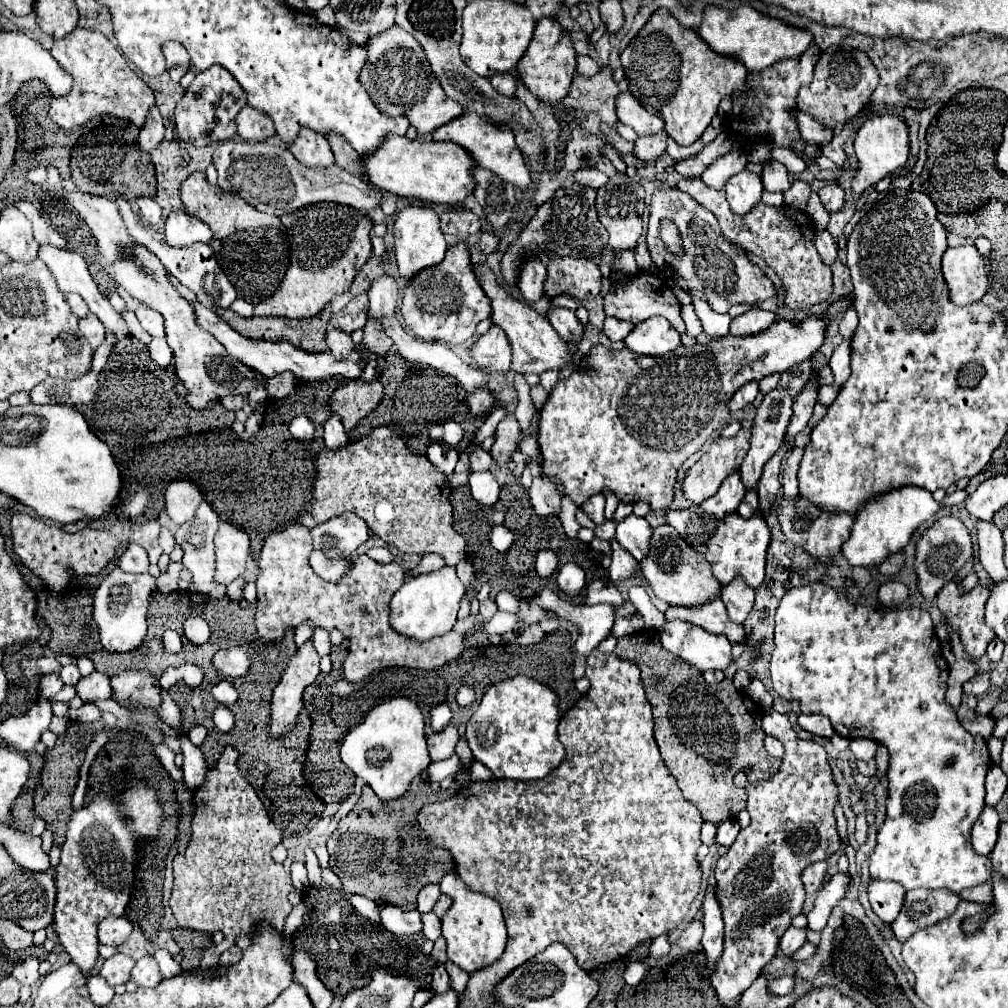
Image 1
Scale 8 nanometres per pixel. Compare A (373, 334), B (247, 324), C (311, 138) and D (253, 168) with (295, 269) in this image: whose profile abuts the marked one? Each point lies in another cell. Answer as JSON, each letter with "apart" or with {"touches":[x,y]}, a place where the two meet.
{"A":"apart","B":{"touches":[290,318]},"C":"apart","D":{"touches":[331,201]}}

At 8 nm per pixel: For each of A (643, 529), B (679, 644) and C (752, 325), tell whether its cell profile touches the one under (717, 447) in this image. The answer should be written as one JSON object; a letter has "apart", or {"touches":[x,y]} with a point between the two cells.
{"A":"apart","B":"apart","C":"apart"}

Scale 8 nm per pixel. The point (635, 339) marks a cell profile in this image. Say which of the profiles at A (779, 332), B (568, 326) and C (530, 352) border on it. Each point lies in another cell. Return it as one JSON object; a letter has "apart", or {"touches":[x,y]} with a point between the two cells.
{"A":{"touches":[650,355]},"B":"apart","C":"apart"}

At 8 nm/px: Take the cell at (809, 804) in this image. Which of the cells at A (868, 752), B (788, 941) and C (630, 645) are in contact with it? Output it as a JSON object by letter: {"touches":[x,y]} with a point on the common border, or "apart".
{"A":"apart","B":{"touches":[782,935]},"C":{"touches":[761,724]}}

